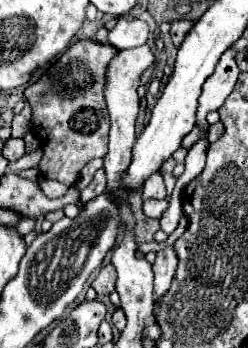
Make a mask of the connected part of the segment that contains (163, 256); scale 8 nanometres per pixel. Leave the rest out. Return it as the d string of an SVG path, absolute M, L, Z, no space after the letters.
M162 248L156 252L156 262L152 264L154 270L154 304L162 300L162 296L168 292L168 286L174 278L178 266L178 256L174 248Z

